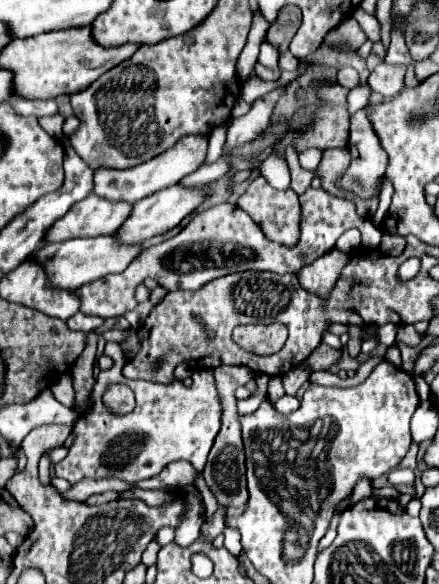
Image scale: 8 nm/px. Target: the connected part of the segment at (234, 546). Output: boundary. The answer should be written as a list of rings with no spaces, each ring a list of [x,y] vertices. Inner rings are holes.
[[[224,525],[224,544],[223,546],[234,556],[238,556],[242,550],[240,544],[240,533],[238,530]]]

